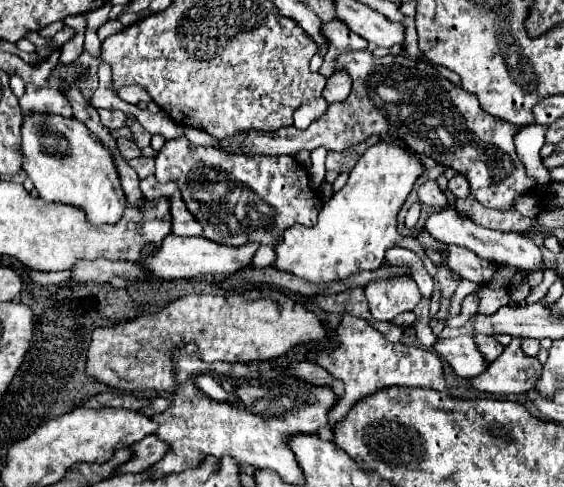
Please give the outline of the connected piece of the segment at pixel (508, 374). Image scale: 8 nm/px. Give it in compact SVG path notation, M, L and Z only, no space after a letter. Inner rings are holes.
M513 340L505 346L503 354L481 372L481 376L469 378L469 388L487 394L523 394L535 388L543 366L537 358L529 358L521 352L521 340Z

